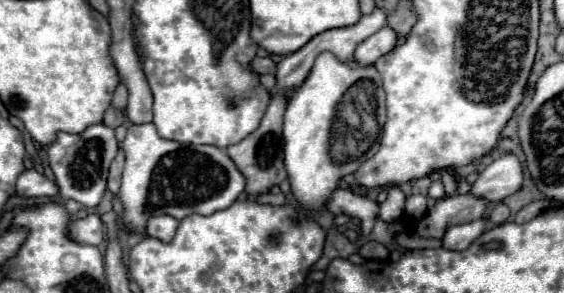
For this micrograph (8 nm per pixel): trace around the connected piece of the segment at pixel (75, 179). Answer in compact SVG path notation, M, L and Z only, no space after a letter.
M105 123L87 127L83 133L59 133L57 141L47 147L49 165L53 169L55 181L61 187L65 199L75 199L85 207L97 207L107 189L107 171L117 155L115 131Z

